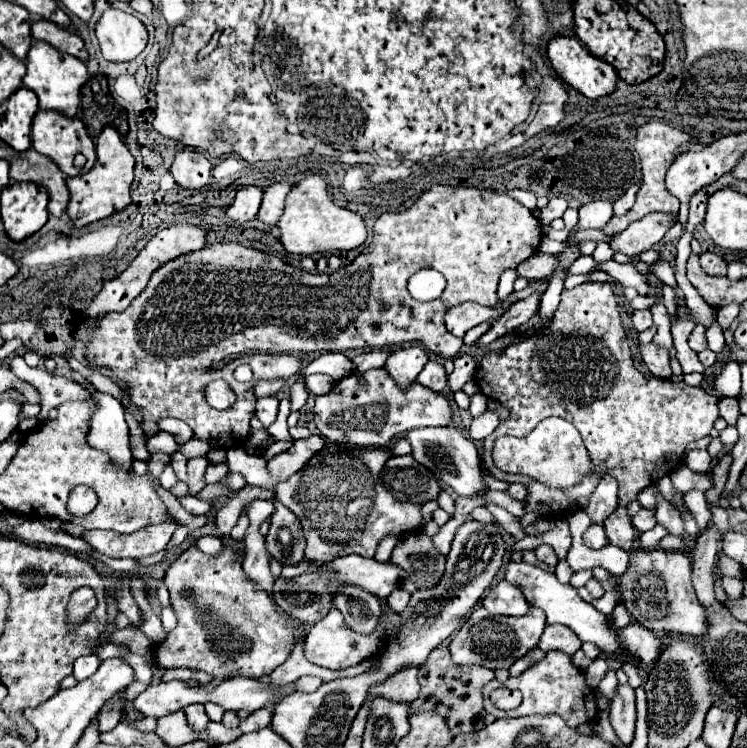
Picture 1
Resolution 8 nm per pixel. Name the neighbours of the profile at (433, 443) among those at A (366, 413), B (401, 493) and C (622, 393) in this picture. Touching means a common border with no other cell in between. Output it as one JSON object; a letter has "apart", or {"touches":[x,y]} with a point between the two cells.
{"A":{"touches":[427,426]},"B":{"touches":[425,466]},"C":{"touches":[481,458]}}

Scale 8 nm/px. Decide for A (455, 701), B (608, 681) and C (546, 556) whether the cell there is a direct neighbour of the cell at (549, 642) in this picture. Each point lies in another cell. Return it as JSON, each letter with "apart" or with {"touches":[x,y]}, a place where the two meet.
{"A":"apart","B":"apart","C":"apart"}

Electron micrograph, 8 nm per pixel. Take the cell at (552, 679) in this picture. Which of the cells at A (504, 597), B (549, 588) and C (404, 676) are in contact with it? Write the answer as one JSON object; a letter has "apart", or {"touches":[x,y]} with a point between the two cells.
{"A":"apart","B":"apart","C":"apart"}

